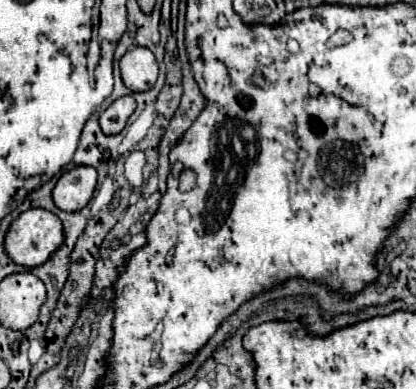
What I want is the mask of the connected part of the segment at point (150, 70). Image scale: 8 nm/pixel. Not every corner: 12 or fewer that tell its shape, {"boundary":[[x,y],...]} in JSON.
{"boundary":[[147,47],[121,57],[123,83],[147,91],[157,81],[157,61]]}

